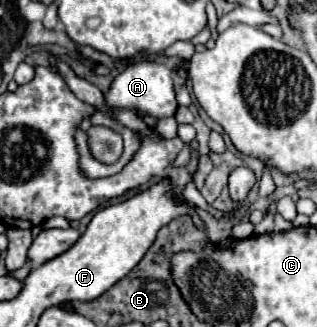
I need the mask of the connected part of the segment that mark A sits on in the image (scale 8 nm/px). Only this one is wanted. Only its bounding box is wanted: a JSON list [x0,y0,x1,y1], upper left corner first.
[105,63,177,119]

